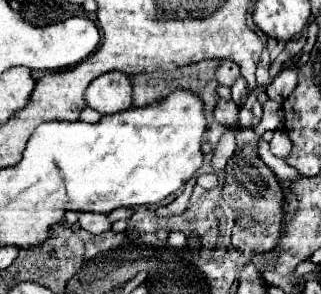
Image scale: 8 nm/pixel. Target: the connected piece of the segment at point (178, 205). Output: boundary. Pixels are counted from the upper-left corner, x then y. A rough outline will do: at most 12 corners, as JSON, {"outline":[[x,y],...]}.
{"outline":[[196,179],[184,185],[182,195],[170,205],[158,207],[160,217],[186,211],[186,203],[194,191]]}

